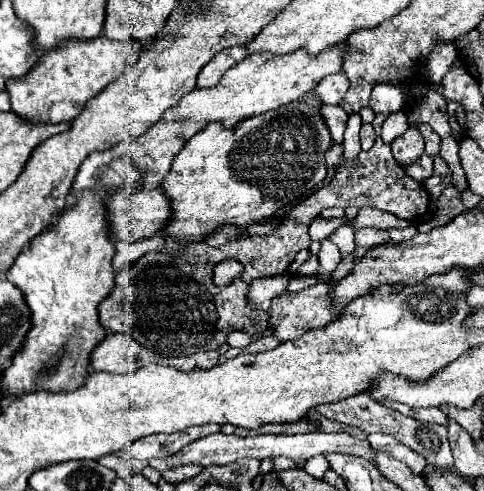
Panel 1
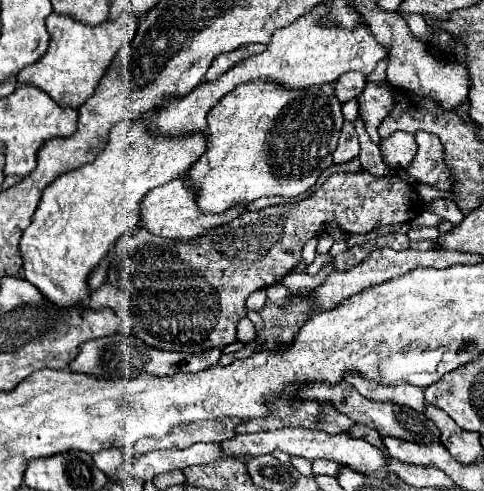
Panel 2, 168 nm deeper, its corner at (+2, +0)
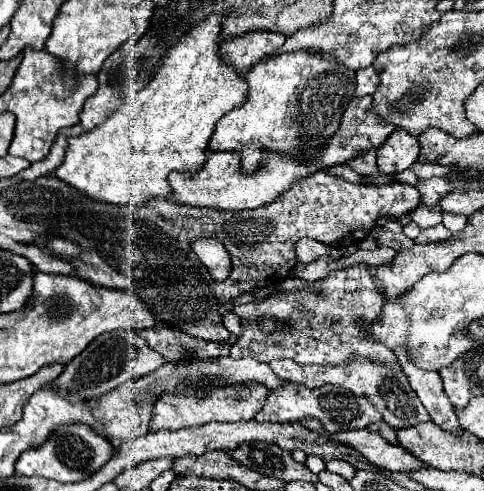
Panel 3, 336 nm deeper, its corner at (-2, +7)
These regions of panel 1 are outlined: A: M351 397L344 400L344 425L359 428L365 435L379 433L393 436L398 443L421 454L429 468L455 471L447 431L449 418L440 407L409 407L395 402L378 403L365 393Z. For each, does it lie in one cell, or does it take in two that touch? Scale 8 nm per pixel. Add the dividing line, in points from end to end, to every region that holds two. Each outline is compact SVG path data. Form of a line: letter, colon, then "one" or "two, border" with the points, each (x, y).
A: two, border (386, 402), (388, 406), (393, 406), (413, 419), (433, 422), (446, 427)

